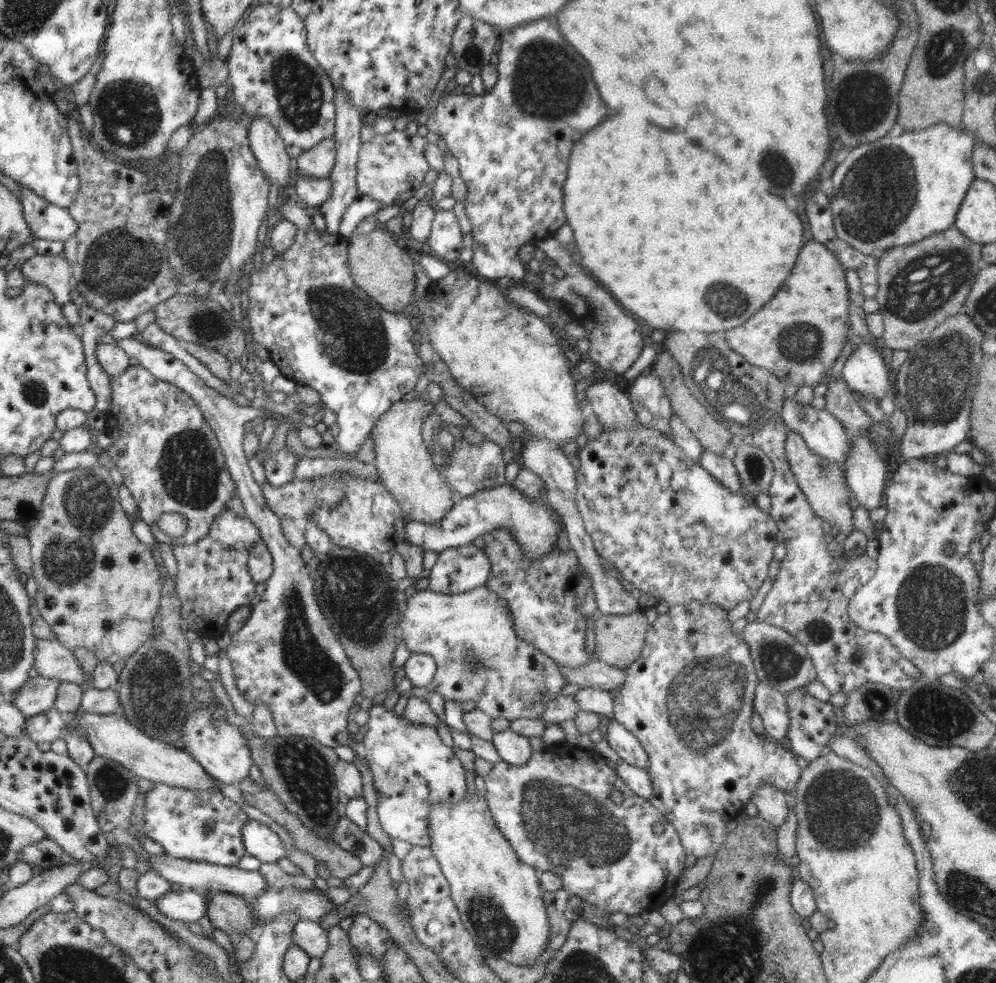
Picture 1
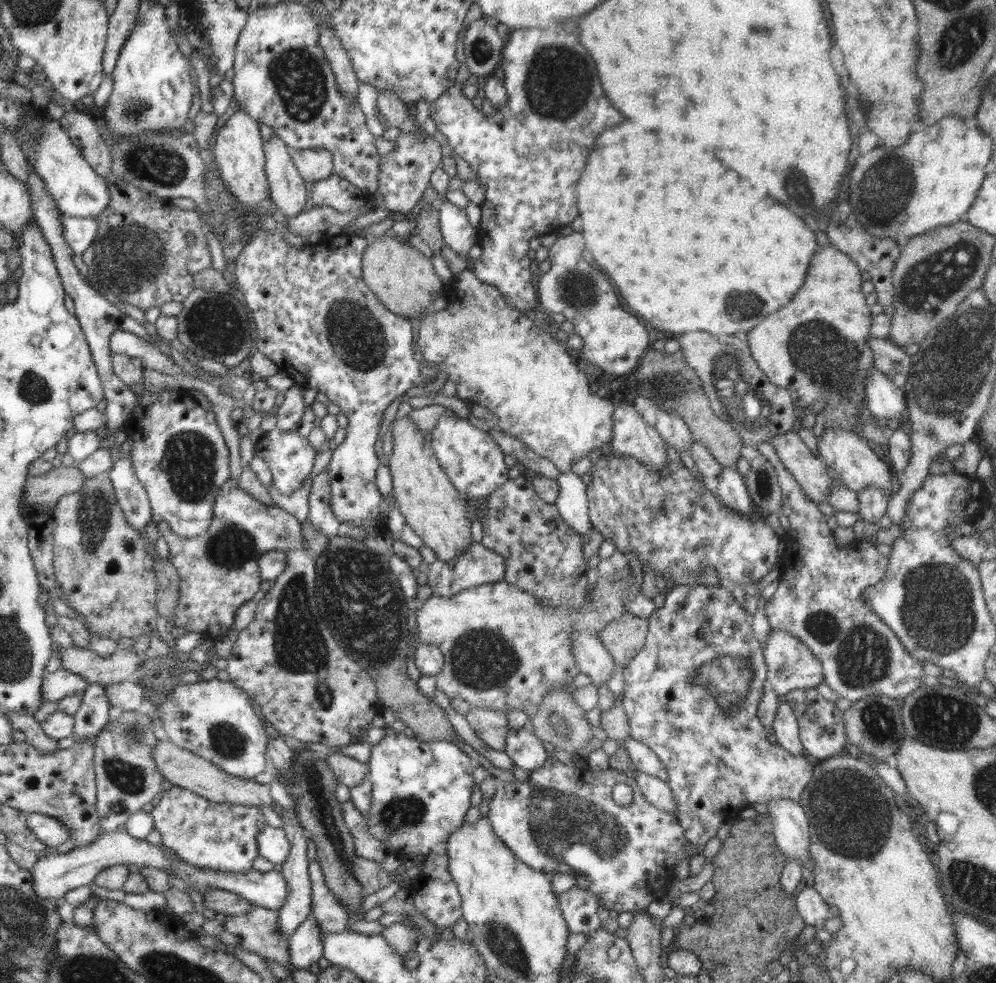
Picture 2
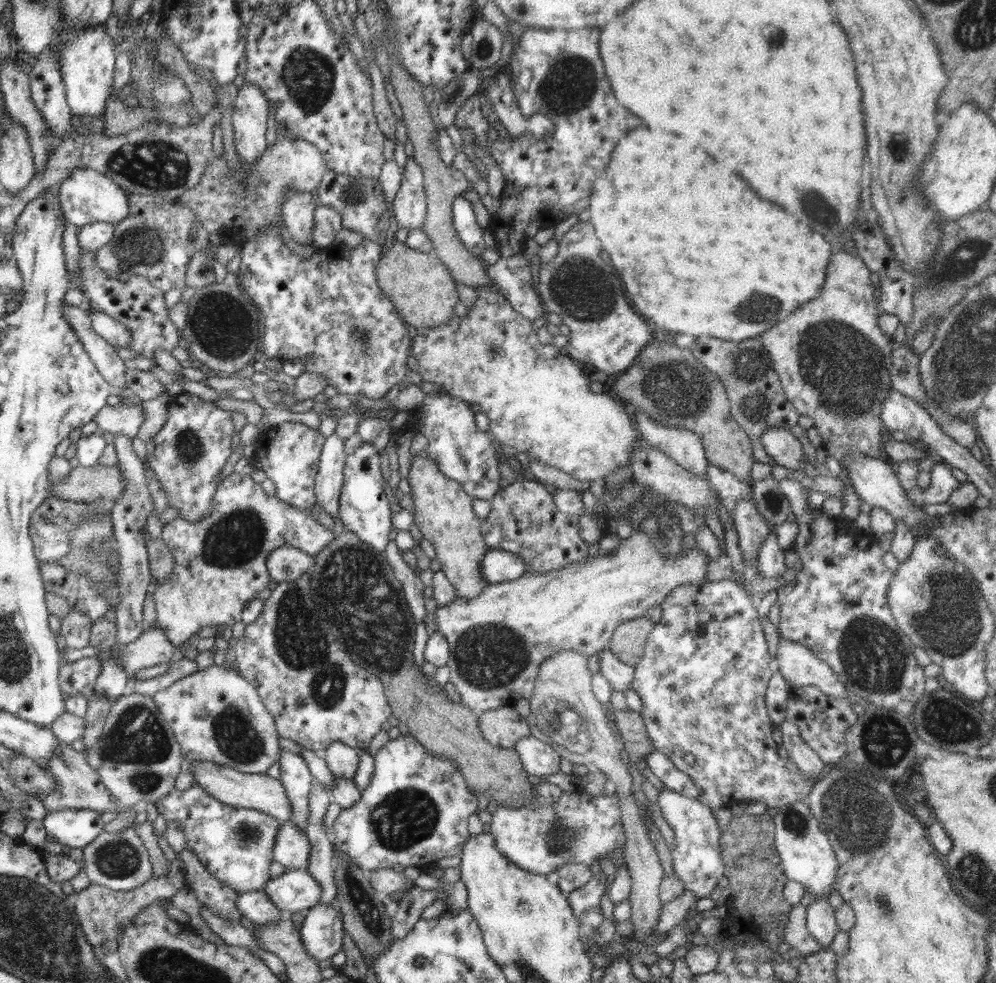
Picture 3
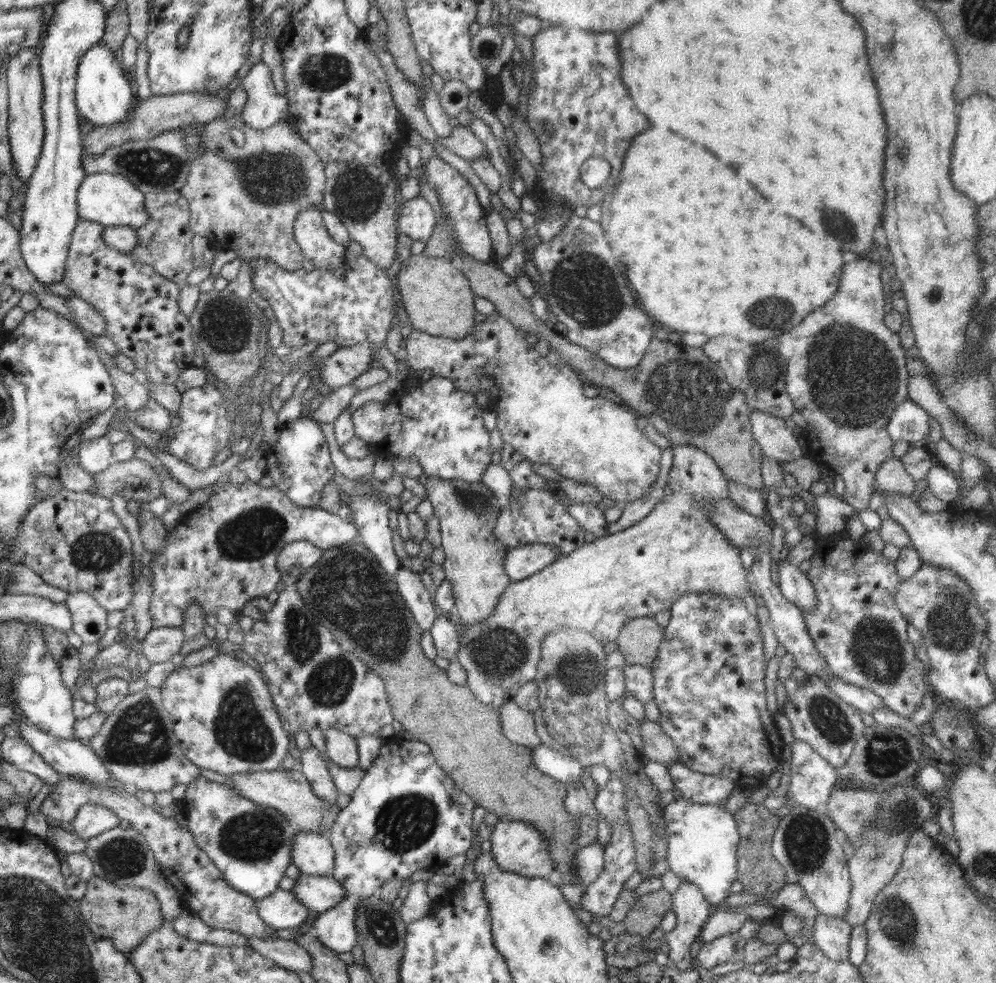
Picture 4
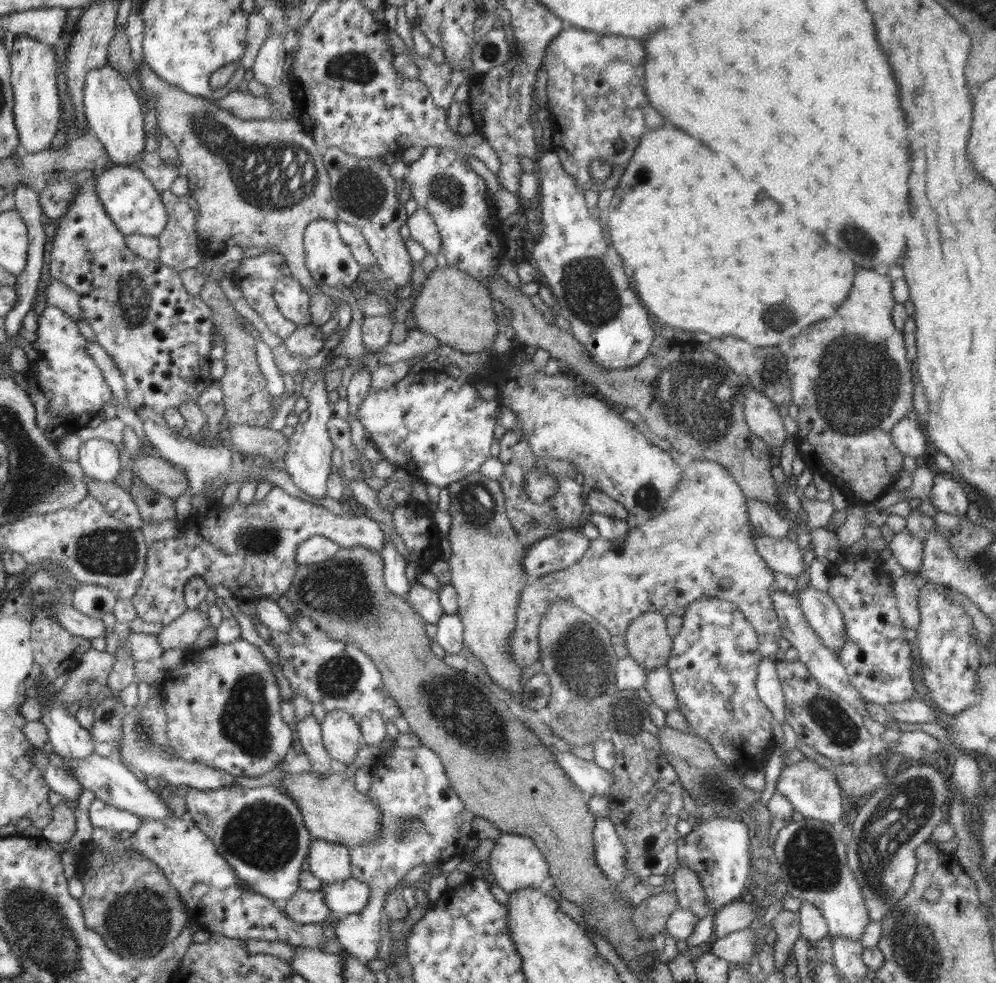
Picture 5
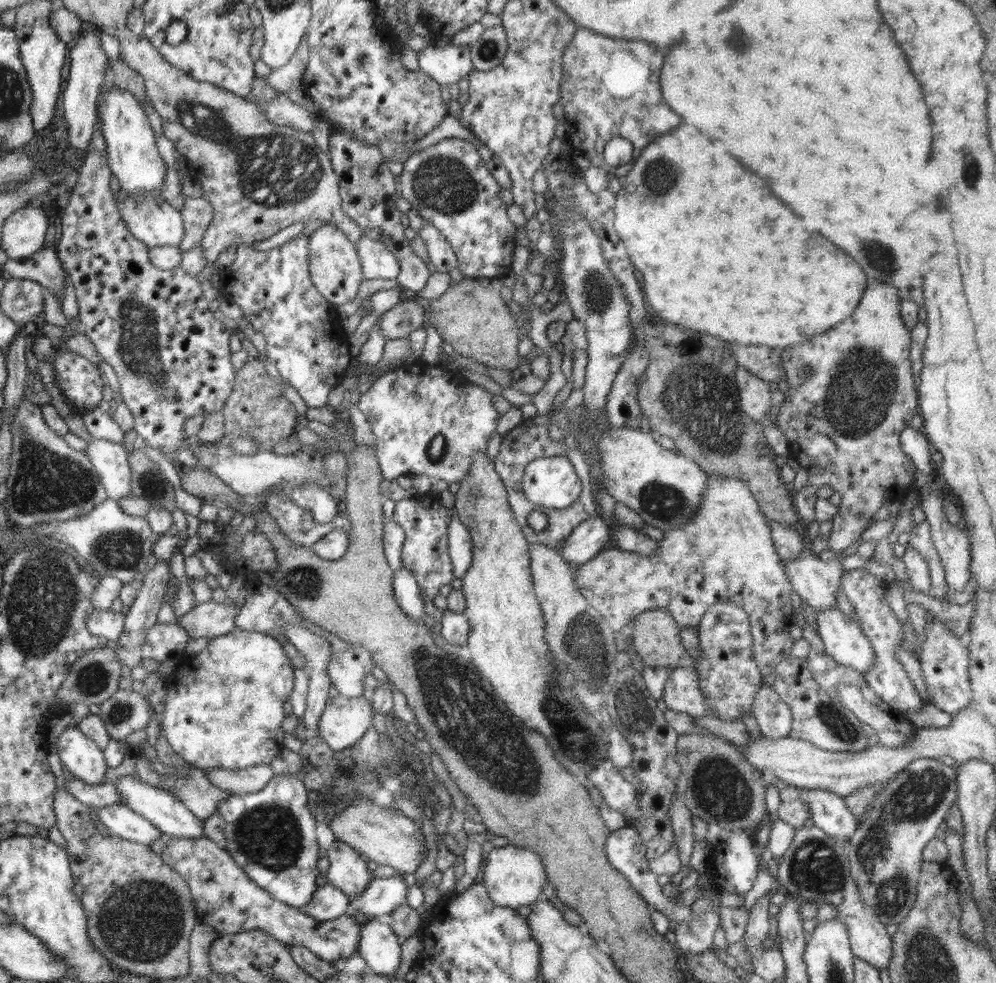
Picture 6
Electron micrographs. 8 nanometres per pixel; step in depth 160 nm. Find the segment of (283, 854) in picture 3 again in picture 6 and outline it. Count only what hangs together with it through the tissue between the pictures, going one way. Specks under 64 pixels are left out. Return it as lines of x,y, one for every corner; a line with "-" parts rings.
341,841
332,842
323,861
328,883
340,889
349,898
358,898
374,878
366,860
352,847

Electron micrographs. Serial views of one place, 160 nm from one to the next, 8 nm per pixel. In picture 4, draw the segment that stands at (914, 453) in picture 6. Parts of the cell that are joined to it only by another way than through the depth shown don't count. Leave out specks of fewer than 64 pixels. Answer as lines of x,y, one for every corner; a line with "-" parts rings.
906,399
896,408
886,429
893,442
906,440
912,446
917,446
929,435
929,419
926,410
917,406
914,401

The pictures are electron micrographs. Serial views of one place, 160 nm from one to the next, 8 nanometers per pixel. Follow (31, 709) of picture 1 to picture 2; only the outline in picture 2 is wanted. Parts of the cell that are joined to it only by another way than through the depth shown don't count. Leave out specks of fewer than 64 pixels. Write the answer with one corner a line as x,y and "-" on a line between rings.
63,668
47,672
43,676
41,691
43,700
57,702
70,693
82,693
88,682
77,674
72,674

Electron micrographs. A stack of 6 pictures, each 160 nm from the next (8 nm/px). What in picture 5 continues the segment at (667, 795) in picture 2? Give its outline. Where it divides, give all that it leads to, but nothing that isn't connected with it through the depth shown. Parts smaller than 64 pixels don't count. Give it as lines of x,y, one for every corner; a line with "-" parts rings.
707,815
693,826
690,834
678,840
677,850
677,863
686,865
689,872
699,879
712,910
718,910
746,896
752,861
750,834
742,821

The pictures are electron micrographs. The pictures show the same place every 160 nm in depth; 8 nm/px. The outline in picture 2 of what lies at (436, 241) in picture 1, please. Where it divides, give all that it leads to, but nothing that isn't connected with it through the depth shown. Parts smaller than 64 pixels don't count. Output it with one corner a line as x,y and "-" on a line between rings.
444,200
439,206
439,225
443,241
454,251
468,254
478,242
478,228
472,227
463,208

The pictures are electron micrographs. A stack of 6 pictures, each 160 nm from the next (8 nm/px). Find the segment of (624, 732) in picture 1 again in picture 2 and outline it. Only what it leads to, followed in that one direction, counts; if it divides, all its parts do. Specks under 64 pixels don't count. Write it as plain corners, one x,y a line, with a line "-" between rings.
630,737
624,741
624,748
626,748
628,756
630,756
633,767
654,778
667,782
668,773
664,763
654,754
654,751
649,746

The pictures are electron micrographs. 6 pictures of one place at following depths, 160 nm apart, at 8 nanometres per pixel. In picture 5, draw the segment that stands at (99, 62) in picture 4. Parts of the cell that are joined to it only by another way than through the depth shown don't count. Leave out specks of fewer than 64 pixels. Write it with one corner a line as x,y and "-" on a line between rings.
104,65
87,72
84,81
84,112
89,130
104,146
110,160
120,162
120,166
137,168
137,164
146,154
146,131
144,130
144,114
140,109
137,94
132,91
128,81
114,68

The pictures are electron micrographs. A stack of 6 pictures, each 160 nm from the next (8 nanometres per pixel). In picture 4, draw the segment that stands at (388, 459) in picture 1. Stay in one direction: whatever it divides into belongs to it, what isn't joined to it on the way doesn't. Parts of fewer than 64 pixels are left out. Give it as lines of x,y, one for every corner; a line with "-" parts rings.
427,476
424,487
427,500
433,506
433,516
437,516
440,523
440,544
445,554
441,566
445,572
445,582
453,586
454,618
466,626
482,624
483,620
493,615
499,596
513,582
504,570
504,559
510,548
493,533
501,504
482,482
466,483

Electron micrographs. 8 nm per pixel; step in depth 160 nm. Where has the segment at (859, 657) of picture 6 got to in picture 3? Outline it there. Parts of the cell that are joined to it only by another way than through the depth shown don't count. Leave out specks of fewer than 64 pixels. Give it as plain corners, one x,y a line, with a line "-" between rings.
772,531
758,549
759,553
755,558
755,566
757,566
755,575
778,578
788,569
788,566
785,563
787,551
783,550
778,545
776,537
776,532

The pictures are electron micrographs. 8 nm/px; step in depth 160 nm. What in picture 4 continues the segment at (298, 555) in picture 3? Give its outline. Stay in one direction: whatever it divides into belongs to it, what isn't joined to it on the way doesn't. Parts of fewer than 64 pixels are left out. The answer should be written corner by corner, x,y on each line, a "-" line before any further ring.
296,541
284,546
277,556
281,581
288,587
294,586
320,560
322,551
324,550
306,541

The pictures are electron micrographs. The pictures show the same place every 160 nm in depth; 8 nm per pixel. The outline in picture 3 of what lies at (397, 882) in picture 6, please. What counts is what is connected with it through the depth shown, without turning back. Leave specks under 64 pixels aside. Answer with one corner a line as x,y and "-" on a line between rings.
306,869
286,870
278,878
264,883
262,892
270,897
267,903
274,903
289,915
320,904
322,885

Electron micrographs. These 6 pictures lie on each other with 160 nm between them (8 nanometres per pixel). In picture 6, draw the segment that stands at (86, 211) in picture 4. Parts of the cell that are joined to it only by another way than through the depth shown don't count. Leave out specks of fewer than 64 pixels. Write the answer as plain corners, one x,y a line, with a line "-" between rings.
121,188
117,209
130,232
148,247
176,247
184,238
182,215
159,196
133,199

